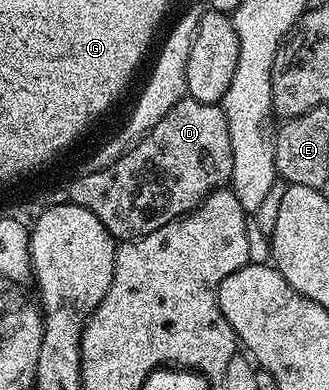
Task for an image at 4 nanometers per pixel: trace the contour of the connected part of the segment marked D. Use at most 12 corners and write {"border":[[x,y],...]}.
{"border":[[184,97],[69,201],[114,240],[190,214],[233,171],[225,111]]}

